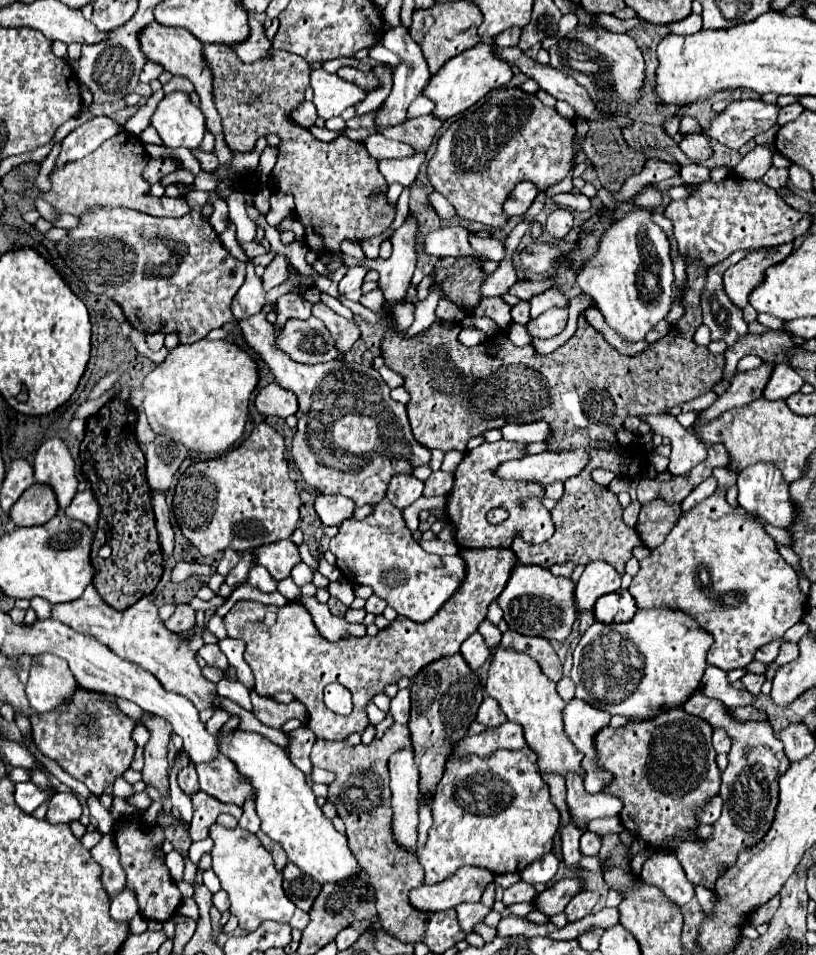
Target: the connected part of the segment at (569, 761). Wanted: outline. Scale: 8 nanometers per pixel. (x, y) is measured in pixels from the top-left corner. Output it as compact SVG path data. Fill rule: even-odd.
M496 646L492 650L486 692L492 698L496 698L496 702L500 704L500 708L508 720L518 722L524 728L528 746L532 750L536 750L536 754L540 756L540 760L538 760L540 772L566 774L568 770L572 770L572 772L584 774L580 768L584 754L580 754L580 750L576 750L576 746L564 732L564 724L562 724L564 700L558 696L556 684L552 684L552 680L546 678L546 674L540 670L536 660L532 660L530 656L520 654L512 648Z

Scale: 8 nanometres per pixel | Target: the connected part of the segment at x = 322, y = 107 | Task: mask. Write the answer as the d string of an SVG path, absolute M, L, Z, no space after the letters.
M312 70L312 90L314 90L314 106L316 114L324 120L332 116L340 116L342 110L354 106L364 100L366 92L354 86L352 82L342 80L338 74L330 74L326 70Z

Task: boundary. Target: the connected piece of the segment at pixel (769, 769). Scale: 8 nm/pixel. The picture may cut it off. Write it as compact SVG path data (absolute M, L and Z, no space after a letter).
M700 692L692 694L692 698L684 704L684 710L688 714L708 720L708 724L714 728L724 726L728 736L732 738L732 750L728 752L728 768L722 772L722 786L720 786L720 798L724 802L722 816L712 824L714 830L700 848L698 842L682 842L676 848L676 856L686 872L686 878L692 884L702 884L706 888L712 888L716 878L722 874L722 870L736 862L738 850L756 844L768 832L768 826L774 820L774 810L778 804L776 780L780 774L786 772L790 762L784 754L782 742L774 736L772 726L768 722L740 724L726 714L724 704L720 704L720 700L706 698Z

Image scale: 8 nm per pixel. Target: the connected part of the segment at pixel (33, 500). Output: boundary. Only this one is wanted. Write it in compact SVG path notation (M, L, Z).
M34 484L20 496L20 502L12 506L10 520L16 526L40 526L54 518L56 512L58 504L52 488L46 484Z

